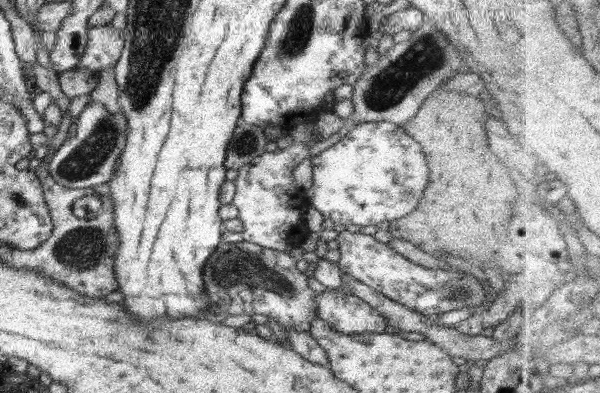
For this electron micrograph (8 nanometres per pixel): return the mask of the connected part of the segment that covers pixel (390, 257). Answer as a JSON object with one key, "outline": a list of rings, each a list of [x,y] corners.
{"outline":[[[345,230],[338,233],[336,242],[339,244],[337,250],[340,251],[337,266],[342,273],[359,280],[386,298],[403,304],[406,308],[425,314],[428,318],[449,310],[473,306],[477,310],[484,308],[485,288],[482,288],[477,280],[470,280],[464,273],[458,272],[458,268],[452,267],[449,272],[423,268],[397,254],[388,243],[382,243],[374,236],[367,236],[361,232],[352,234]]]}

